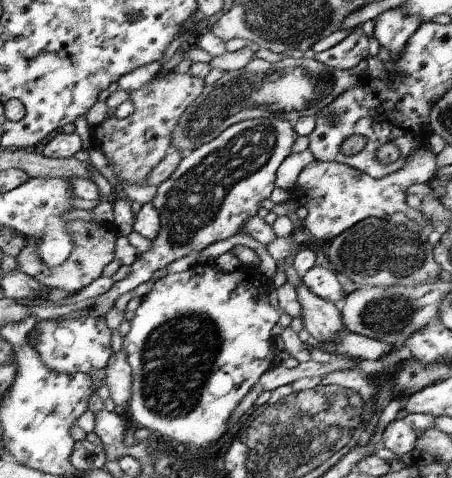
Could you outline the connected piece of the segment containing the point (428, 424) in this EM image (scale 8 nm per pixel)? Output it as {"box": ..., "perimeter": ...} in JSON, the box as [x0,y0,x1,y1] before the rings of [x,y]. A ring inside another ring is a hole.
{"box":[380,414,435,456],"perimeter":[[[407,414],[399,420],[389,422],[381,434],[380,446],[384,446],[398,456],[414,449],[413,443],[421,431],[435,428],[433,416],[427,414]]]}

